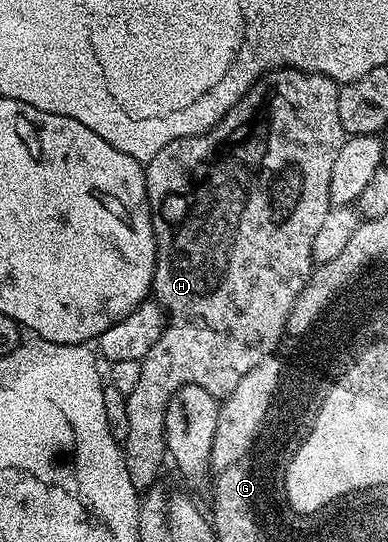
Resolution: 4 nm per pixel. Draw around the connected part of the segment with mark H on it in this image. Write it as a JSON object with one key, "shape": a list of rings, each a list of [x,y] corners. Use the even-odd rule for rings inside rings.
{"shape":[[[283,68],[280,70],[270,70],[263,78],[259,78],[258,82],[250,89],[245,96],[241,98],[234,107],[223,116],[219,122],[202,134],[196,136],[188,136],[180,140],[172,140],[172,144],[164,144],[164,148],[160,148],[160,152],[156,152],[156,156],[152,156],[152,160],[145,163],[146,171],[146,191],[148,192],[148,204],[150,205],[150,215],[152,216],[152,228],[154,229],[154,239],[156,240],[156,268],[154,269],[154,285],[152,287],[153,301],[157,302],[163,310],[166,311],[166,327],[160,336],[160,340],[156,340],[156,344],[152,344],[152,348],[142,358],[140,368],[140,381],[136,384],[136,388],[132,388],[132,392],[126,395],[126,403],[128,404],[128,440],[124,444],[124,453],[126,456],[126,467],[128,468],[128,476],[132,476],[132,484],[140,492],[146,492],[151,489],[150,486],[158,478],[158,473],[162,470],[162,454],[164,458],[164,435],[166,433],[166,413],[168,412],[168,400],[172,400],[172,396],[180,388],[185,386],[199,386],[204,388],[204,392],[215,396],[227,396],[233,391],[234,386],[238,385],[241,378],[252,371],[255,367],[257,358],[262,358],[262,350],[267,350],[268,342],[272,337],[273,330],[279,326],[281,318],[286,318],[286,294],[295,294],[296,288],[302,286],[299,282],[301,268],[306,261],[307,255],[310,252],[310,237],[313,230],[318,230],[318,222],[320,216],[326,214],[326,197],[330,195],[330,185],[332,184],[332,164],[336,160],[336,156],[340,152],[340,148],[346,143],[348,137],[346,129],[340,124],[340,104],[338,103],[339,83],[333,82],[328,76],[320,76],[319,74],[309,74],[303,70],[292,70]]]}

